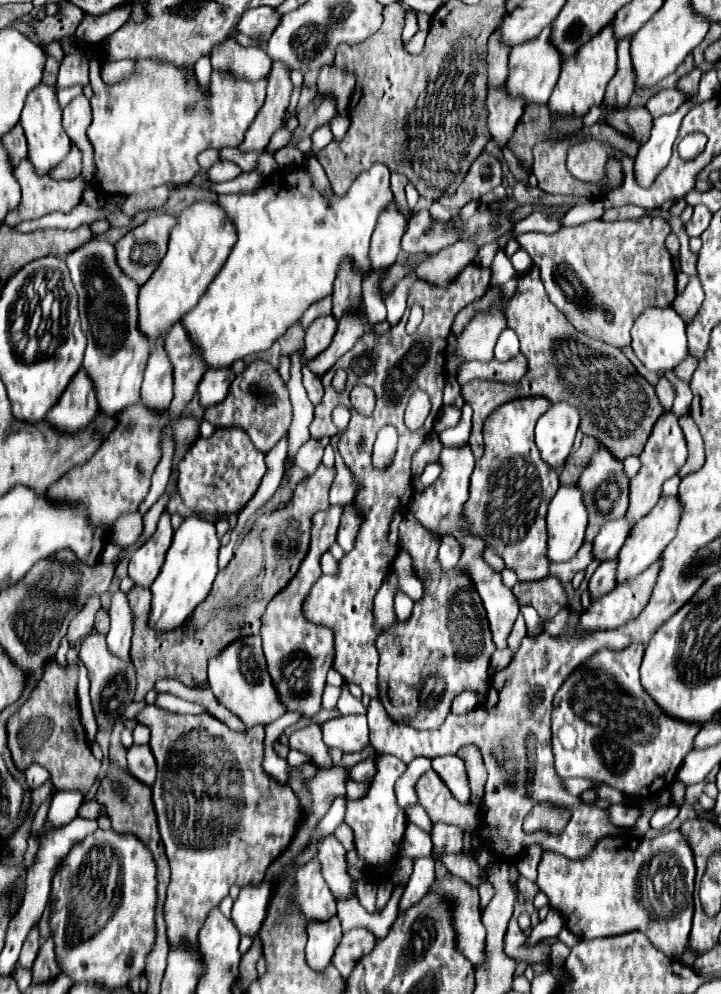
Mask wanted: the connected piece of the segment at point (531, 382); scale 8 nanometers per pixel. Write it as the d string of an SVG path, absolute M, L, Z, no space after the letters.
M533 266L521 280L515 290L515 294L507 300L501 296L501 288L493 286L489 288L487 296L481 300L465 306L453 320L453 334L459 336L463 328L475 318L477 312L489 310L493 304L503 304L503 312L507 318L507 328L515 330L521 342L521 352L527 358L527 372L517 384L505 384L505 382L487 382L487 380L471 380L465 386L461 386L461 396L465 402L473 408L473 426L471 426L471 438L469 446L479 458L483 454L483 436L481 426L485 418L501 404L523 398L523 396L543 396L557 402L569 402L575 406L581 414L581 432L587 436L595 436L617 460L623 460L627 456L637 456L657 418L661 416L663 408L657 400L655 386L651 386L645 378L641 378L635 370L635 366L627 360L627 356L601 340L593 340L587 334L579 332L567 316L551 304L541 276L539 268Z

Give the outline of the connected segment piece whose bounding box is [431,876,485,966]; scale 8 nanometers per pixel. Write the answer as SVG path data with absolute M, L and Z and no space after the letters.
M449 876L431 886L435 892L451 892L459 904L455 904L455 928L459 928L459 950L473 962L473 966L483 962L485 946L485 926L481 924L479 894L477 888L469 886L457 876Z

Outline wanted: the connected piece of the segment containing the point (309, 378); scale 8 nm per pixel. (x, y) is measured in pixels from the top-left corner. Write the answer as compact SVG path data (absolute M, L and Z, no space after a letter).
M303 358L303 384L307 388L307 394L309 394L309 400L317 406L323 398L323 386L321 386L321 376L313 374L307 366L307 358Z

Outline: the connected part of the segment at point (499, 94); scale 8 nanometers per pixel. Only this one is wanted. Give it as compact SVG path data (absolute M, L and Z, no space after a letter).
M493 88L487 94L487 112L491 138L499 148L505 148L523 114L523 100L507 100L507 92L503 92L503 88Z

